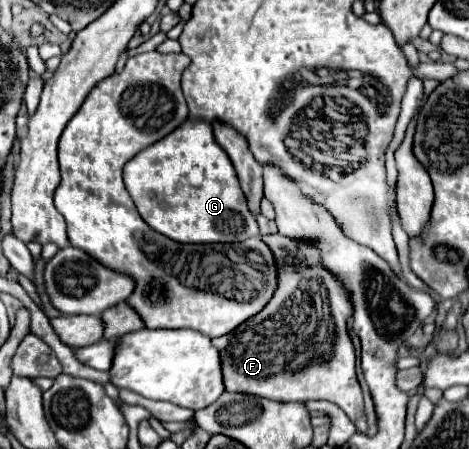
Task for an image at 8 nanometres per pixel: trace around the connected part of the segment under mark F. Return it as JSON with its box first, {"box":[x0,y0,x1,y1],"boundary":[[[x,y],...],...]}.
{"box":[211,235,367,433],"boundary":[[[263,235],[263,243],[273,251],[277,267],[277,289],[271,301],[231,333],[211,339],[221,355],[225,391],[257,395],[273,401],[325,399],[339,405],[359,433],[367,433],[363,395],[355,375],[355,347],[347,333],[347,319],[353,315],[353,301],[347,287],[335,273],[321,265],[321,249],[311,239],[289,239],[285,235]]]}

